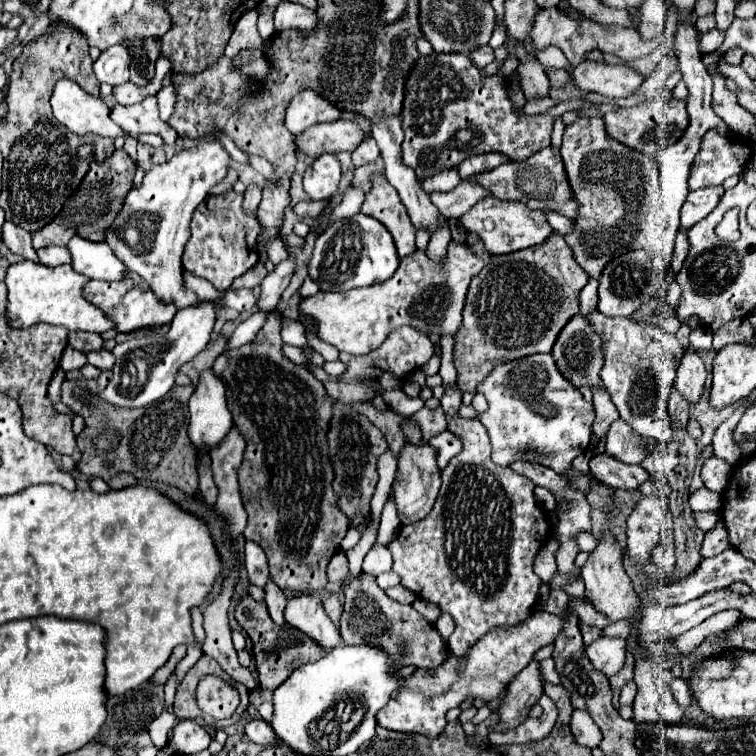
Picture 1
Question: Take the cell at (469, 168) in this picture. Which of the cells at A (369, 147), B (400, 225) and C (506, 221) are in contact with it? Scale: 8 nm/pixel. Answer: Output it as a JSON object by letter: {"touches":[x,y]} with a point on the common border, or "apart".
{"A":"apart","B":"apart","C":"apart"}

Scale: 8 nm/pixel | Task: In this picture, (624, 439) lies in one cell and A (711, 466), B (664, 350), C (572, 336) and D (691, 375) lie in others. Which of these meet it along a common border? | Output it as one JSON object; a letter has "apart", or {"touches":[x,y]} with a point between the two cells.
{"A":"apart","B":{"touches":[633,429]},"C":"apart","D":"apart"}

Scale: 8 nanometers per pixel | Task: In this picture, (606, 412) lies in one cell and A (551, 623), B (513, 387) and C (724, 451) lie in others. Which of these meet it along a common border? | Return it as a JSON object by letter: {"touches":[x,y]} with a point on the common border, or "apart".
{"A":"apart","B":{"touches":[593,423]},"C":"apart"}

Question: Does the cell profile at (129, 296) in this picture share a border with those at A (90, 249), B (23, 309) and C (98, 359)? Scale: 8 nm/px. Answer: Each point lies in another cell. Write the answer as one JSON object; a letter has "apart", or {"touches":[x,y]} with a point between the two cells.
{"A":{"touches":[109,281]},"B":{"touches":[96,305]},"C":"apart"}

